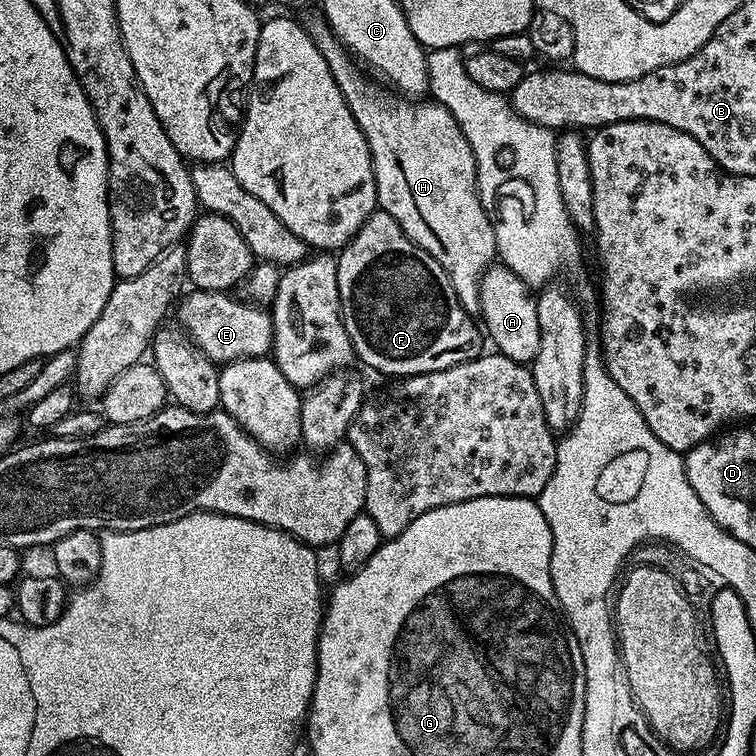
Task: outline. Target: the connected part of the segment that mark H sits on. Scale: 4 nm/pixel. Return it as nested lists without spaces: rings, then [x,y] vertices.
[[[323,15],[305,19],[303,26],[326,58],[330,74],[334,74],[334,82],[338,82],[370,146],[379,211],[390,214],[404,233],[446,270],[463,308],[469,314],[479,313],[480,280],[497,259],[496,239],[480,201],[476,159],[466,134],[454,122],[454,114],[431,98],[401,98],[371,79],[363,80],[357,61],[349,56]]]

